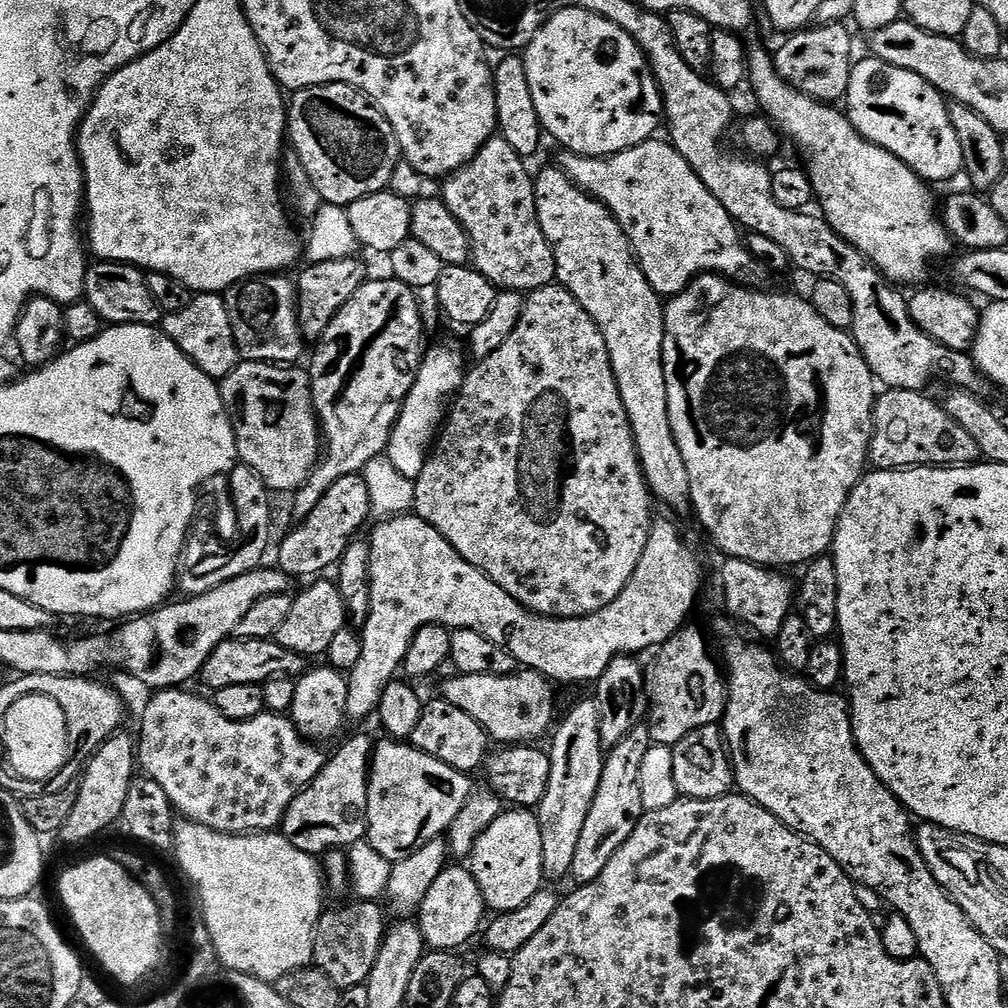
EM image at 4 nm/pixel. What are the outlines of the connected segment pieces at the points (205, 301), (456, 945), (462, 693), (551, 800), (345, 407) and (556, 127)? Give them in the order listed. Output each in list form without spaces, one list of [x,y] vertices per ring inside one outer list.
[[[220,294],[193,295],[190,306],[177,312],[167,313],[162,320],[164,335],[194,362],[207,376],[219,382],[230,375],[241,363],[242,357],[234,342],[234,326],[230,326],[230,314],[226,310],[226,302]]]
[[[449,866],[438,874],[434,886],[426,898],[420,903],[418,923],[422,930],[422,938],[429,949],[438,952],[452,952],[460,950],[463,944],[468,944],[472,939],[481,935],[486,924],[486,905],[482,898],[482,890],[478,882],[472,877],[467,867],[455,868]]]
[[[517,670],[505,676],[495,676],[494,674],[466,674],[452,677],[443,681],[442,698],[458,710],[466,710],[482,730],[486,730],[493,741],[497,740],[500,746],[515,746],[517,744],[532,744],[540,742],[540,739],[547,737],[553,731],[556,716],[556,696],[552,693],[553,685],[542,674],[529,672],[527,670]]]
[[[588,698],[574,705],[562,720],[563,716],[550,736],[552,748],[547,749],[550,786],[546,786],[546,794],[536,812],[542,830],[542,866],[549,881],[572,875],[574,853],[582,835],[586,814],[590,814],[590,802],[594,802],[594,794],[598,794],[598,786],[602,782],[602,766],[606,755],[600,740],[600,715],[595,699]]]
[[[391,276],[384,279],[370,278],[342,310],[335,315],[323,337],[315,345],[316,352],[308,365],[309,380],[312,382],[312,402],[320,421],[324,449],[321,459],[310,478],[293,493],[293,521],[299,522],[310,516],[318,506],[322,495],[342,477],[363,473],[367,462],[387,451],[393,427],[400,416],[401,408],[421,366],[426,351],[424,344],[424,322],[420,312],[419,296],[415,289],[398,282]]]
[[[567,8],[548,17],[548,21],[541,26],[538,34],[534,34],[534,38],[528,43],[528,47],[523,49],[522,55],[526,66],[526,82],[530,82],[530,94],[534,97],[534,110],[538,110],[538,118],[545,133],[551,139],[553,136],[561,144],[561,149],[576,152],[580,156],[613,156],[615,152],[633,148],[642,142],[653,139],[659,133],[656,132],[659,128],[661,131],[664,97],[661,96],[660,87],[656,85],[656,79],[648,65],[648,57],[644,55],[644,51],[640,49],[638,42],[634,42],[634,38],[630,38],[630,34],[626,34],[626,30],[622,30],[622,26],[618,26],[590,10]]]

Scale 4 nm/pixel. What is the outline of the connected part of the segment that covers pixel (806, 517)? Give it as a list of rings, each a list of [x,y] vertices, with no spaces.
[[[705,274],[696,277],[676,296],[671,297],[664,306],[664,345],[662,346],[662,358],[664,359],[664,377],[666,378],[666,398],[670,410],[670,430],[674,430],[674,442],[678,442],[678,450],[682,450],[682,458],[686,462],[686,474],[690,474],[690,494],[688,499],[691,507],[696,507],[696,516],[704,520],[704,528],[716,539],[716,544],[725,553],[725,557],[733,560],[745,560],[751,564],[762,564],[773,570],[787,569],[787,564],[807,565],[809,562],[825,555],[832,547],[832,540],[836,536],[836,527],[840,521],[842,510],[850,498],[850,494],[856,488],[856,483],[866,474],[868,459],[868,444],[872,440],[872,411],[876,409],[878,395],[878,381],[873,376],[870,366],[866,366],[866,358],[862,358],[862,350],[856,344],[851,331],[835,328],[814,310],[814,306],[807,299],[799,300],[788,292],[759,292],[756,288],[743,288],[740,282],[733,282],[723,274]]]

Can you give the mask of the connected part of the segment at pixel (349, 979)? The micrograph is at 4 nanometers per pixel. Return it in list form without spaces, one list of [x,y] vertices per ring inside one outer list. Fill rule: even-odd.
[[[357,899],[356,904],[344,904],[341,908],[329,907],[321,912],[320,920],[314,930],[312,943],[312,964],[334,982],[341,990],[367,984],[374,962],[384,945],[384,912],[374,900]],[[332,908],[332,909],[331,909]]]

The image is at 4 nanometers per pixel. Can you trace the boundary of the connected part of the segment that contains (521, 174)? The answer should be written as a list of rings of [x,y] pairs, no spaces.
[[[497,134],[481,146],[469,164],[463,164],[443,181],[442,199],[450,214],[458,218],[458,222],[470,238],[471,267],[485,276],[491,284],[495,284],[497,289],[527,294],[536,288],[544,288],[556,280],[556,259],[538,222],[533,173],[531,171],[528,173],[528,168],[524,164],[527,164],[525,157],[518,155],[514,146],[510,146],[510,142],[506,142]]]

